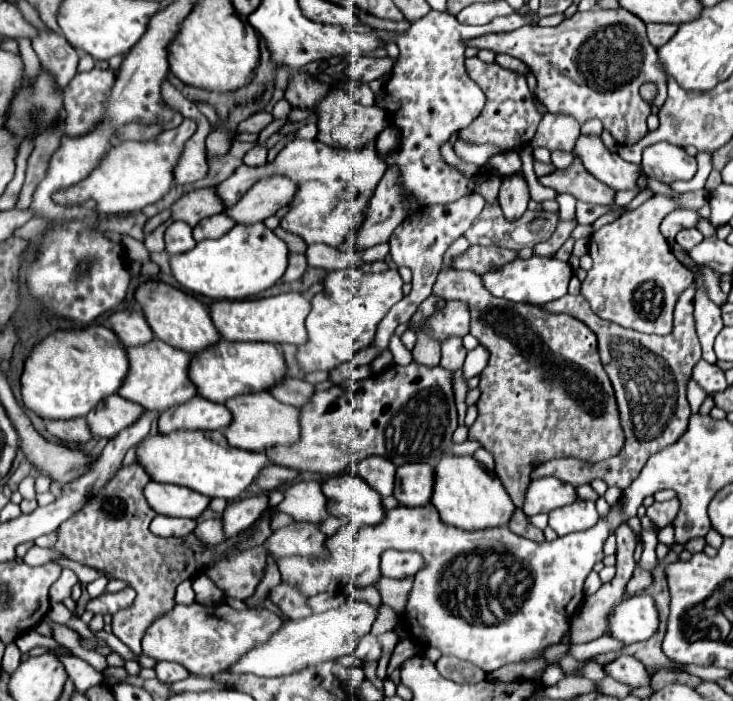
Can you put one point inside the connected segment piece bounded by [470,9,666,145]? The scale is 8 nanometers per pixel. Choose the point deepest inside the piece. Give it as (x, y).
(585, 66)

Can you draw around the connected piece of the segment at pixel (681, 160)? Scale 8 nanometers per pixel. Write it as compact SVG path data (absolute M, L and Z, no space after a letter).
M662 141L644 149L642 169L648 177L654 177L662 183L672 183L678 179L692 179L698 167L696 159L690 157L682 147Z

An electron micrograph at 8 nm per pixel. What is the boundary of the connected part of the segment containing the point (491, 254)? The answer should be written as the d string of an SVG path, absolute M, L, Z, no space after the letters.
M472 245L466 251L466 255L458 257L454 261L454 267L456 269L470 269L478 275L484 275L490 269L504 265L506 261L512 261L514 257L516 257L516 251L512 251L512 249L504 249L504 247L498 247L498 245L488 245L488 247Z

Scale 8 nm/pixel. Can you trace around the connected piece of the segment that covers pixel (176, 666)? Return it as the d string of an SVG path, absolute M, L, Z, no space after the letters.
M158 663L156 665L156 675L158 675L158 681L172 683L172 681L186 679L190 673L180 663Z

